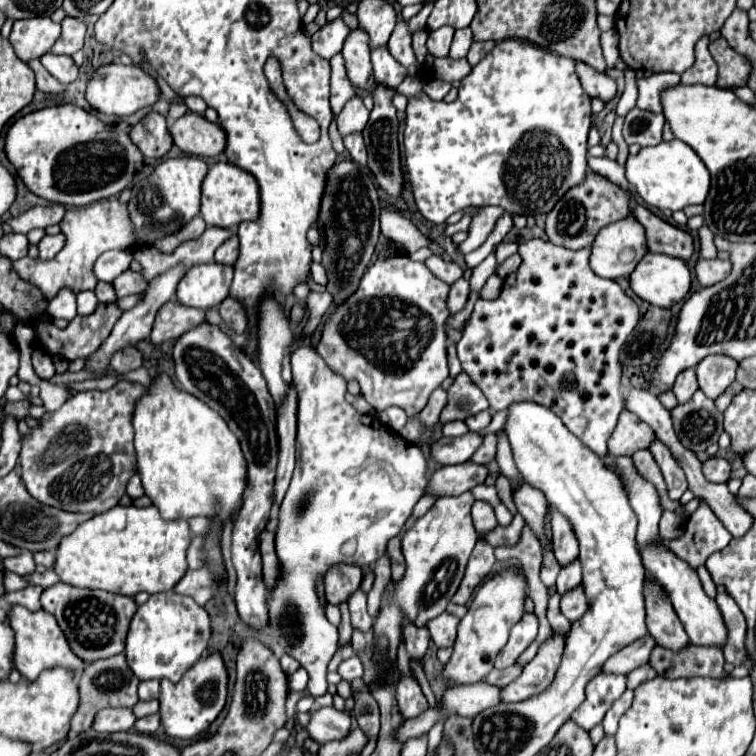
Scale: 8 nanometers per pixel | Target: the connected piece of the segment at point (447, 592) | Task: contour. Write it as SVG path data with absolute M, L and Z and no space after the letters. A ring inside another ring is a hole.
M462 493L458 497L440 497L424 517L416 519L414 529L402 533L402 553L406 559L406 571L398 581L390 579L390 583L386 585L382 605L372 627L372 641L368 649L356 653L364 665L362 679L368 689L392 681L390 673L396 661L398 643L402 639L402 621L408 619L416 627L424 627L426 621L446 611L446 605L450 603L464 577L464 567L474 549L474 543L478 541L478 533L470 517L472 503L474 497L470 493ZM380 637L388 639L386 651L378 649Z

